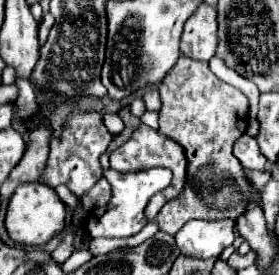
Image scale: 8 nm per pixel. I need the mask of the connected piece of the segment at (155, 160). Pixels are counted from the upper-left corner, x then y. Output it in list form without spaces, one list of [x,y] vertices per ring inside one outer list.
[[[140,125],[134,131],[132,139],[126,141],[122,147],[118,147],[110,155],[110,167],[116,169],[116,171],[142,171],[142,169],[150,169],[150,167],[168,167],[172,171],[172,183],[166,189],[162,189],[162,193],[154,195],[148,201],[146,209],[144,209],[144,215],[146,215],[148,221],[154,221],[154,217],[158,215],[158,211],[162,209],[162,205],[166,201],[170,201],[172,197],[176,197],[180,193],[180,189],[182,189],[182,183],[186,181],[186,159],[184,159],[182,147],[178,147],[174,141],[162,137],[158,131],[154,131],[154,129],[146,127],[146,125]]]

